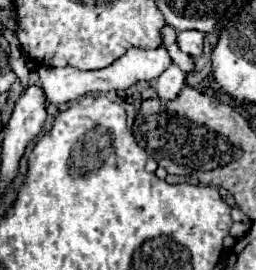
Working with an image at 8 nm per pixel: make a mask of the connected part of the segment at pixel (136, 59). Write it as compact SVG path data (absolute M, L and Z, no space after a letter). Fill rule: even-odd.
M164 47L130 49L116 63L98 71L80 71L74 67L40 67L38 75L42 75L42 91L46 95L46 103L68 103L68 101L80 99L86 93L106 93L112 89L128 89L134 83L150 83L156 77L160 77L170 63L172 59Z

